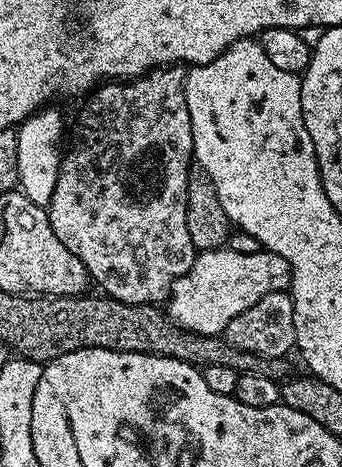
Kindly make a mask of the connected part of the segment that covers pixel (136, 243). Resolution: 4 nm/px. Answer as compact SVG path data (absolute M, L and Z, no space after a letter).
M171 65L129 81L103 82L83 105L74 132L68 135L71 147L67 146L62 155L56 189L52 189L48 204L50 228L64 241L64 249L80 257L87 276L93 282L95 279L106 290L103 292L116 301L132 305L161 304L161 299L169 300L174 282L184 277L194 263L196 252L192 237L188 237L186 216L186 186L194 159L186 73L185 66Z

